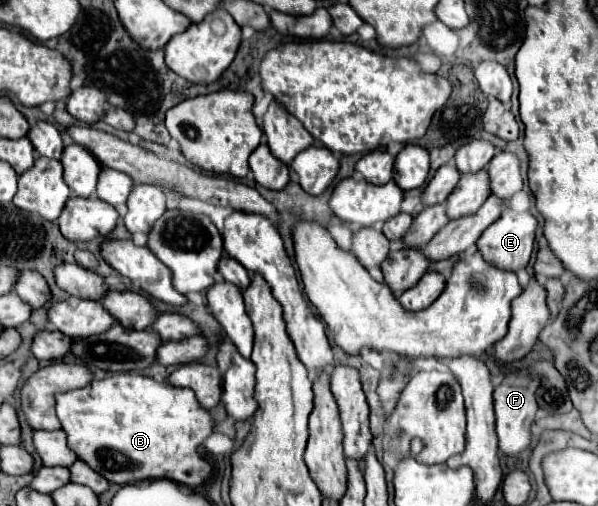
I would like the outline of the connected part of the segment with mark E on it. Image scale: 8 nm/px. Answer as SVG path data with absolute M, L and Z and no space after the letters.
M504 209L500 219L496 219L478 239L478 249L482 253L482 257L486 261L490 261L494 267L500 267L504 271L518 271L524 269L530 261L532 255L532 247L534 247L534 231L536 231L538 221L534 219L534 215L530 215L528 211L524 213L516 213L512 209Z

